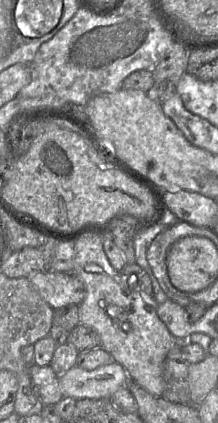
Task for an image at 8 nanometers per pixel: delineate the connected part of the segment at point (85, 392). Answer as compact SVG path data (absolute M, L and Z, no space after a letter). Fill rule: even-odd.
M115 361L94 370L85 370L77 365L59 376L59 385L64 397L78 399L110 399L123 386L128 386L125 369Z

